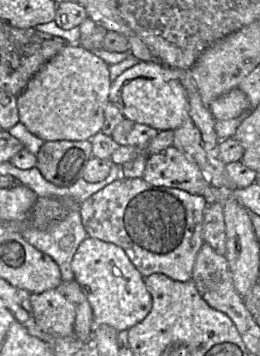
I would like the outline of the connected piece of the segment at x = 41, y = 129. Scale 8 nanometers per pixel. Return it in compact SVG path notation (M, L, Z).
M67 44L17 96L19 122L44 142L90 140L102 129L110 86L109 65L82 46Z

